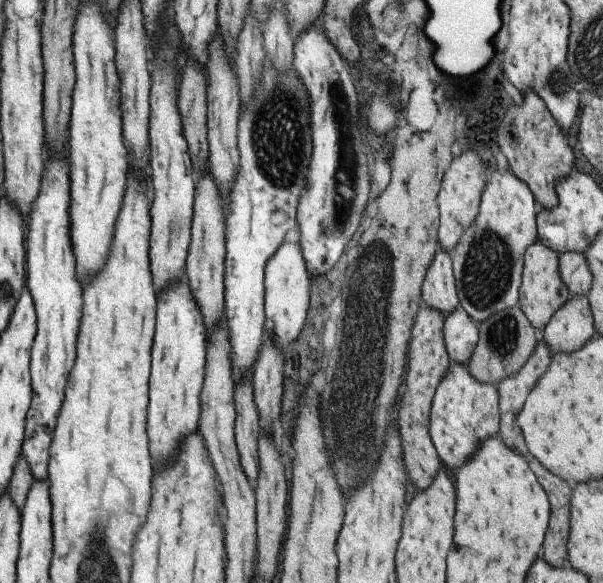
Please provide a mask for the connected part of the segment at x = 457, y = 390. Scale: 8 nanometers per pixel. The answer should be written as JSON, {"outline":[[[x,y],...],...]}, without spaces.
{"outline":[[[449,362],[448,372],[435,388],[429,412],[429,435],[444,466],[462,466],[486,439],[498,438],[498,397],[496,386],[478,382],[466,366]]]}

